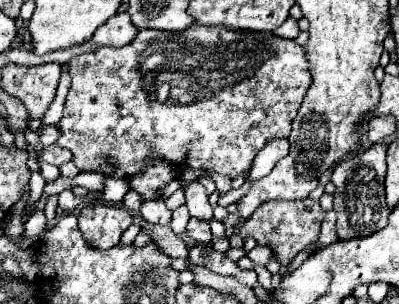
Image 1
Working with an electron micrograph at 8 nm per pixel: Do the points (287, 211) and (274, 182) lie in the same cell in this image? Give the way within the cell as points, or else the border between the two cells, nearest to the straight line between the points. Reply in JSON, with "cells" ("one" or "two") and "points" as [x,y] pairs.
{"cells":"two","points":[[246,220],[250,219],[250,216],[258,209],[260,204],[268,200],[296,201],[308,197]]}

